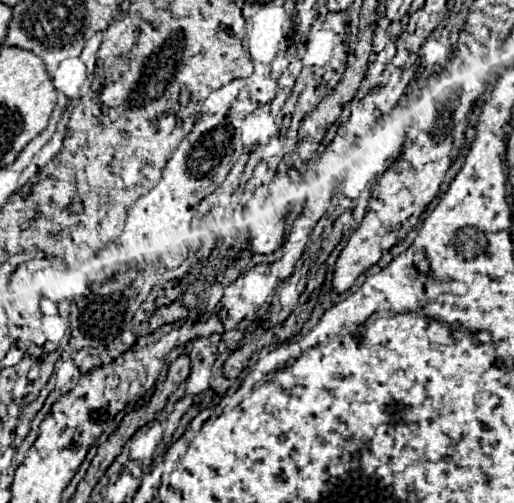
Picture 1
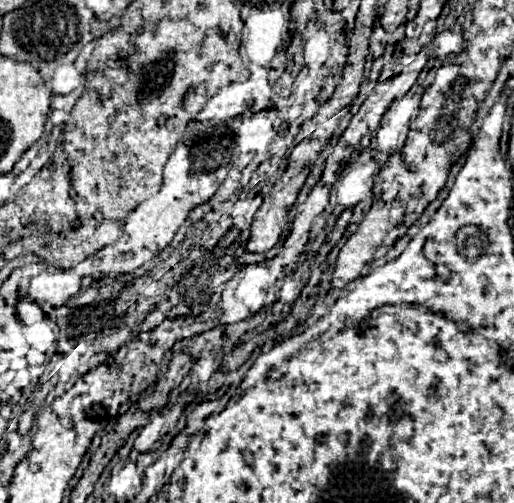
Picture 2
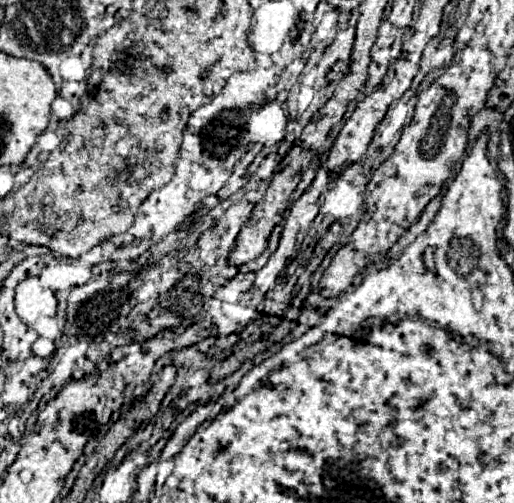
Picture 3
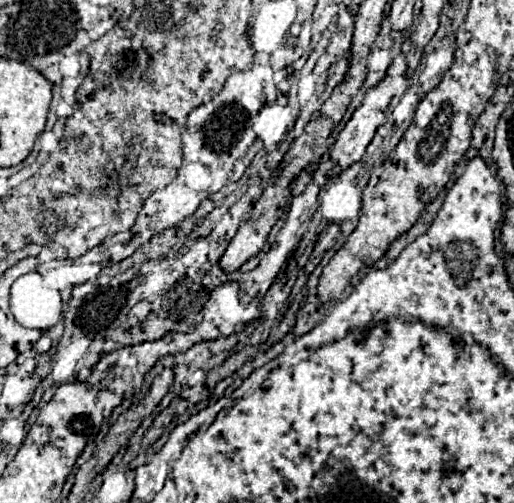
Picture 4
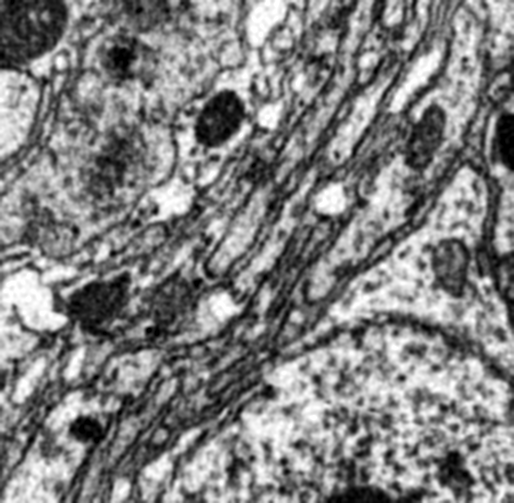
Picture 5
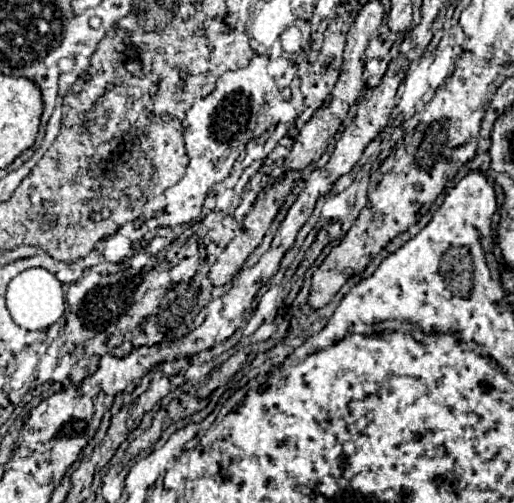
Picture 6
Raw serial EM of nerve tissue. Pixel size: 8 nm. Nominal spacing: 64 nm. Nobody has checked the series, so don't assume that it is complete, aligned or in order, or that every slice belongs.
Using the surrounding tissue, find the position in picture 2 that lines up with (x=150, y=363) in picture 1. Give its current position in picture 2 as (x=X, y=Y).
(x=153, y=357)

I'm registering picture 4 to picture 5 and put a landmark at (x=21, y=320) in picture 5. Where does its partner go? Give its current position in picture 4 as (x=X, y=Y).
(x=13, y=318)

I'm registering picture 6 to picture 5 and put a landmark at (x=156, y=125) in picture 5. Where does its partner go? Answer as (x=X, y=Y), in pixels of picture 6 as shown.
(x=164, y=127)

